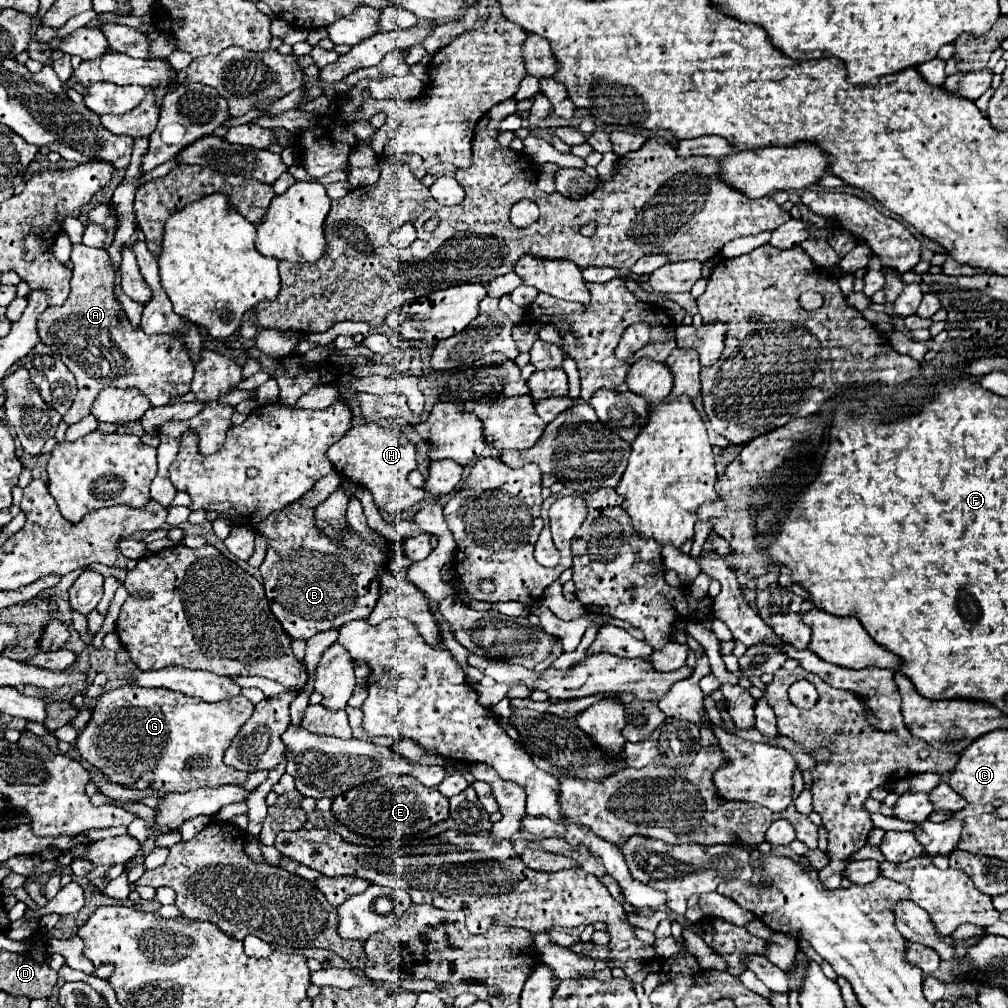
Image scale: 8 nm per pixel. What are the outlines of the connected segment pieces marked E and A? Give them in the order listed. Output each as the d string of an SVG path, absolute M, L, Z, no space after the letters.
M390 775L338 795L332 813L356 833L378 839L406 839L444 821L448 817L448 799L436 787L426 787L410 775Z
M74 243L70 259L74 263L74 275L68 301L61 307L48 307L38 319L40 339L60 355L62 363L78 381L74 405L62 419L72 425L86 417L104 387L136 387L154 407L166 405L174 395L188 393L194 375L188 353L178 341L162 335L150 335L150 349L142 349L142 333L134 333L114 293L116 267L112 265L108 251Z

